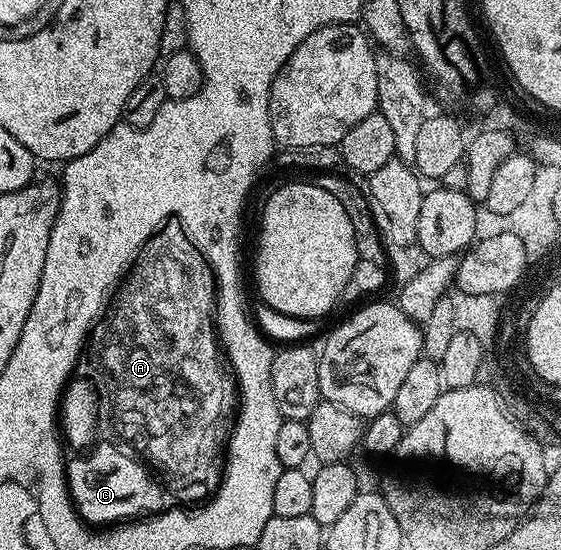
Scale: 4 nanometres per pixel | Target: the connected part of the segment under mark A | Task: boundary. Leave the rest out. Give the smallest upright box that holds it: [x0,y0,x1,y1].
[88,219,236,501]

